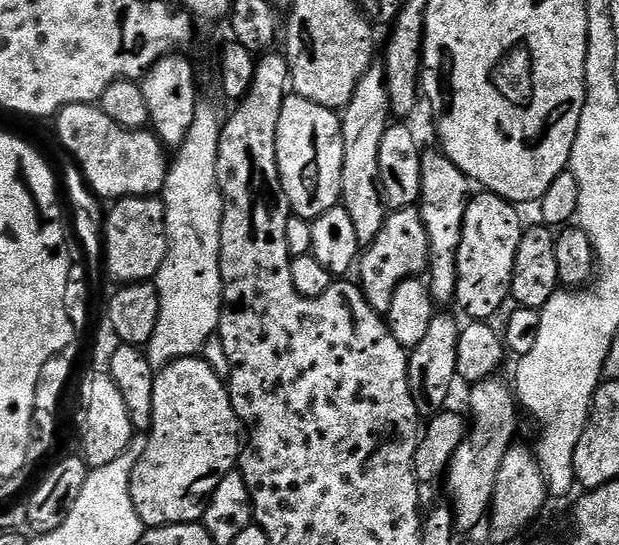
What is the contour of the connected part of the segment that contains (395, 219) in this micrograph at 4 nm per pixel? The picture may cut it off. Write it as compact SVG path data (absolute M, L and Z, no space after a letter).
M420 208L394 209L390 212L389 216L385 218L383 231L379 231L379 235L375 237L370 245L364 246L363 252L360 254L359 270L361 269L361 278L359 278L359 284L370 307L372 307L375 312L385 315L388 314L389 308L391 307L391 299L395 295L399 283L420 278L422 274L428 270L428 267L429 239L427 227L421 218Z

